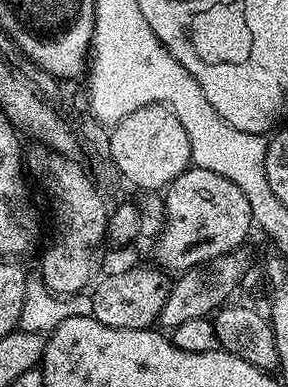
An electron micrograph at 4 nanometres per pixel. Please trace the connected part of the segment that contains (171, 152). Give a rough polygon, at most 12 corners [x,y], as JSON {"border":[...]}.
{"border":[[164,104],[113,125],[115,171],[142,192],[191,167],[190,142]]}

